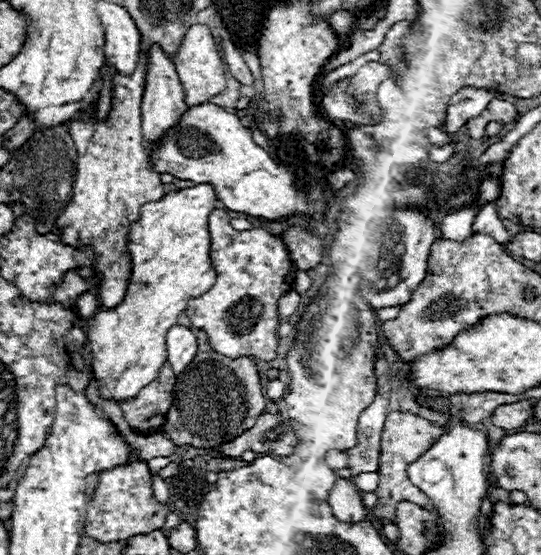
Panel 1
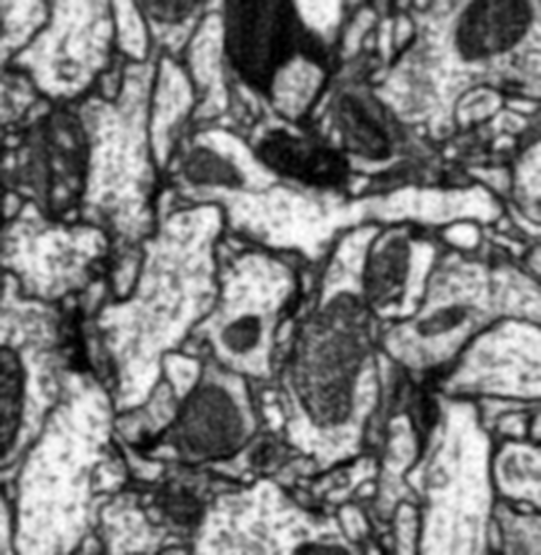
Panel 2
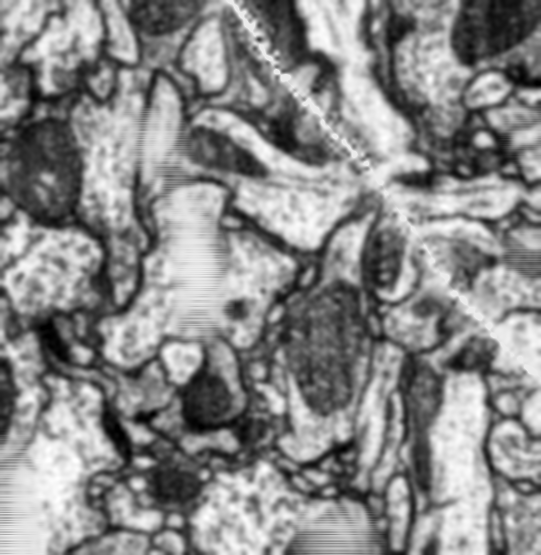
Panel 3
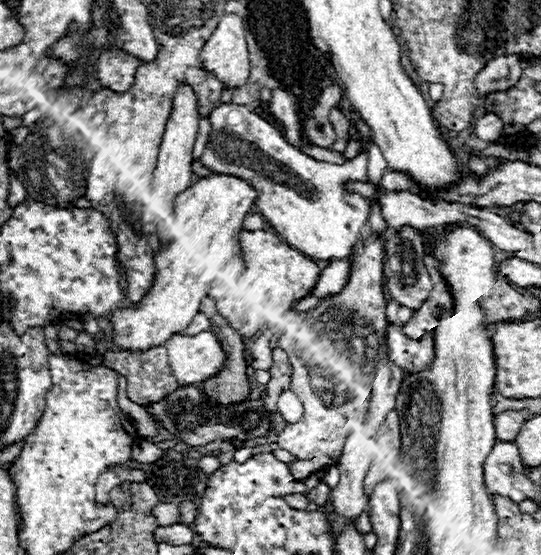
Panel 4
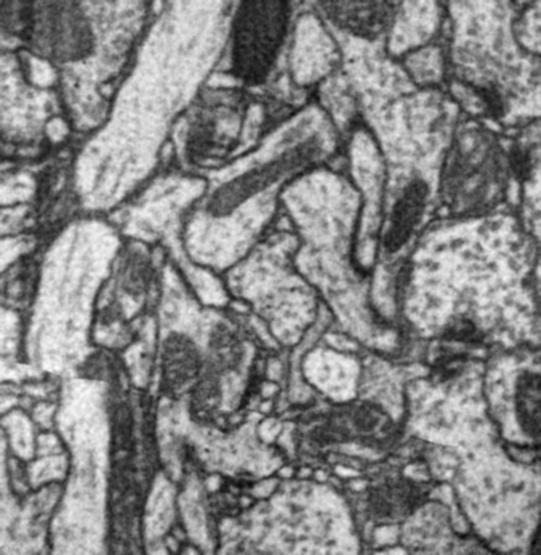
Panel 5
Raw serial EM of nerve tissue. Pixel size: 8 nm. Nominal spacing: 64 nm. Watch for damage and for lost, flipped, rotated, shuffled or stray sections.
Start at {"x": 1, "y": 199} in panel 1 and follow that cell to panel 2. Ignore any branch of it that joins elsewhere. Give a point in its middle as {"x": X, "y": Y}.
{"x": 48, "y": 167}

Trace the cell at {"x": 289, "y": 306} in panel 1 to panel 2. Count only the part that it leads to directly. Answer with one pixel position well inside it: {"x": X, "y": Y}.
{"x": 282, "y": 333}

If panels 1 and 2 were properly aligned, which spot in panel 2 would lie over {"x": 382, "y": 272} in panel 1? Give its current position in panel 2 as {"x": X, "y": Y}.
{"x": 390, "y": 279}

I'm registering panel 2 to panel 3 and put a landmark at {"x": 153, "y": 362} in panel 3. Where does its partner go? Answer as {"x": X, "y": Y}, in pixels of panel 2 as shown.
{"x": 155, "y": 383}

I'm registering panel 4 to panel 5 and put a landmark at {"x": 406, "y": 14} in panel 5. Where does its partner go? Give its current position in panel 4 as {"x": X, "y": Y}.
{"x": 134, "y": 12}

